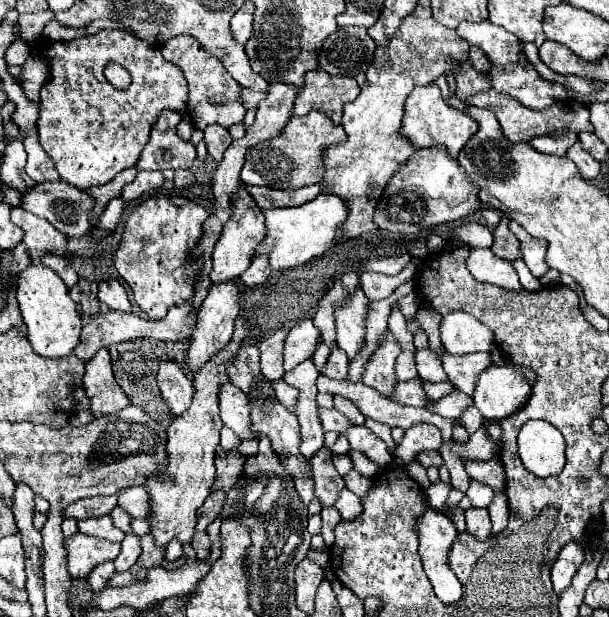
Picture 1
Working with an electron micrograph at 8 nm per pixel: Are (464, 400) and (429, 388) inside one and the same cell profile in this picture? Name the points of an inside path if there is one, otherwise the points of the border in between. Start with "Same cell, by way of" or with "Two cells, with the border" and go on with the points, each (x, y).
Two cells, with the border (431, 400), (435, 401), (436, 399), (446, 397), (446, 395), (452, 393), (452, 391), (454, 391), (455, 388)

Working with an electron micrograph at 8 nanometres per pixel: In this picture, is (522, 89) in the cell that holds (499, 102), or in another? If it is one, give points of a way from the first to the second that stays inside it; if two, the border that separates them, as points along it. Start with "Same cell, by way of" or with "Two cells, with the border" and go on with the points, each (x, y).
Two cells, with the border (491, 88), (500, 93), (507, 93), (510, 97), (520, 101), (522, 105), (528, 107), (528, 109), (536, 111), (546, 110), (557, 102), (570, 101)

